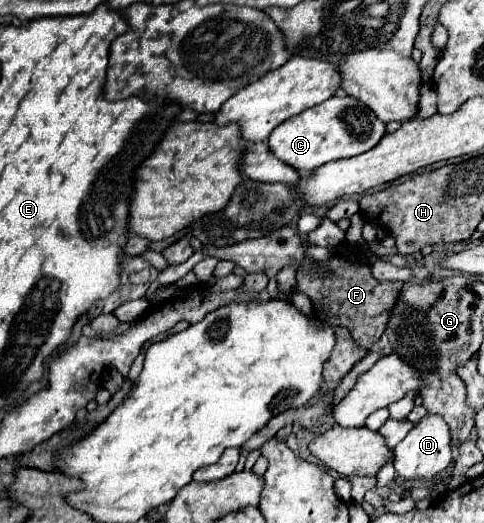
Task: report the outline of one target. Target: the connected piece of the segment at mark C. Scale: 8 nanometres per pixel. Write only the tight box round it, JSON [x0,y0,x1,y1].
[268,97,386,173]

